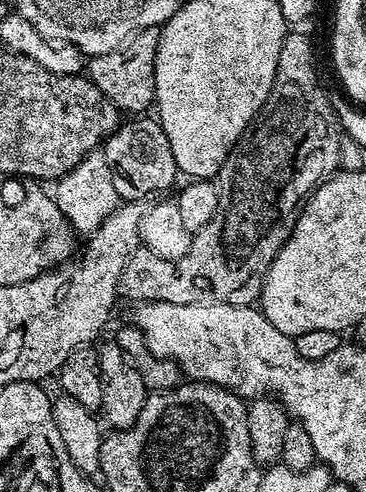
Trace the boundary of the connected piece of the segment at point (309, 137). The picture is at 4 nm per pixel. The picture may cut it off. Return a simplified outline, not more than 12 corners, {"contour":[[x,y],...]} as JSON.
{"contour":[[299,31],[189,254],[140,246],[131,302],[251,306],[340,124]]}

